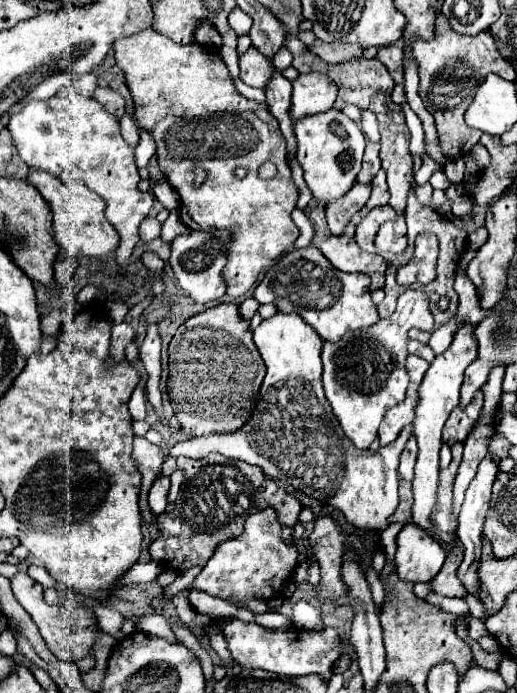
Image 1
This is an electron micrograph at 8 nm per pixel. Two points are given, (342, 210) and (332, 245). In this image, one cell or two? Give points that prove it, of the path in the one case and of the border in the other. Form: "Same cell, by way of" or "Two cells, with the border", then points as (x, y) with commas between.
Two cells, with the border (327, 203), (325, 211), (327, 216), (327, 223), (332, 234), (342, 234), (344, 228), (348, 225), (348, 222), (350, 222), (350, 220), (355, 216)

